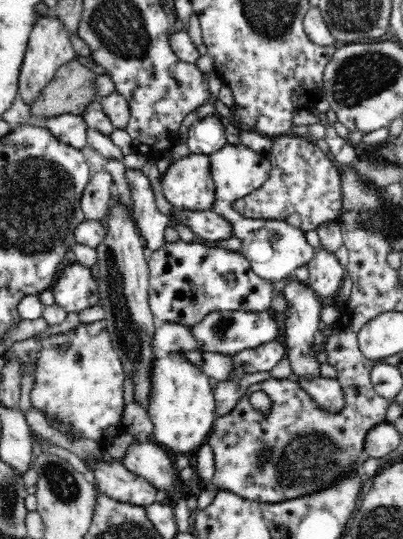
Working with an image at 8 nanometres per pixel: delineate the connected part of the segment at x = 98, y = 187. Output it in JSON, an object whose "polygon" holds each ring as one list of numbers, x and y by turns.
{"polygon":[[109,172,93,174,80,198,80,205,85,219,104,222,110,211,112,186,115,186]]}

